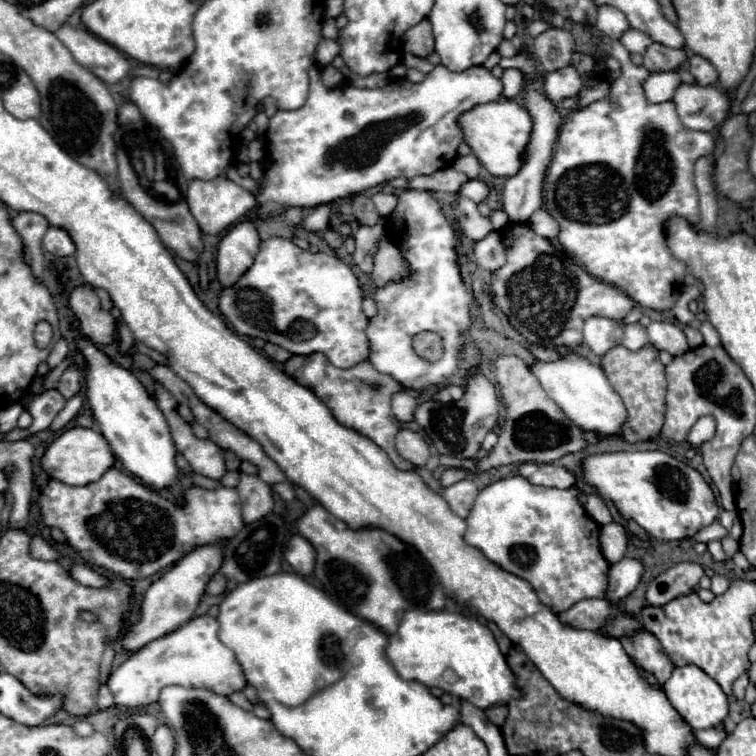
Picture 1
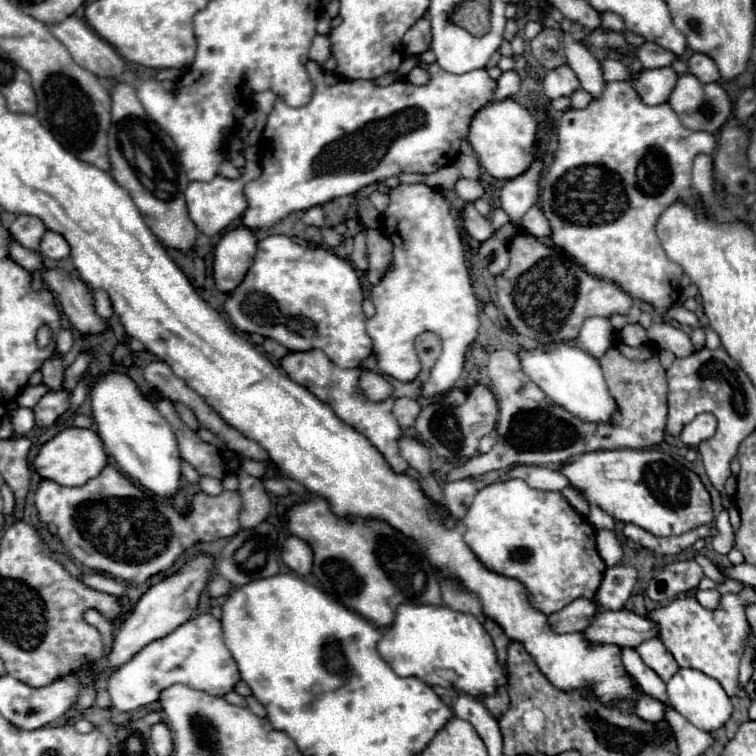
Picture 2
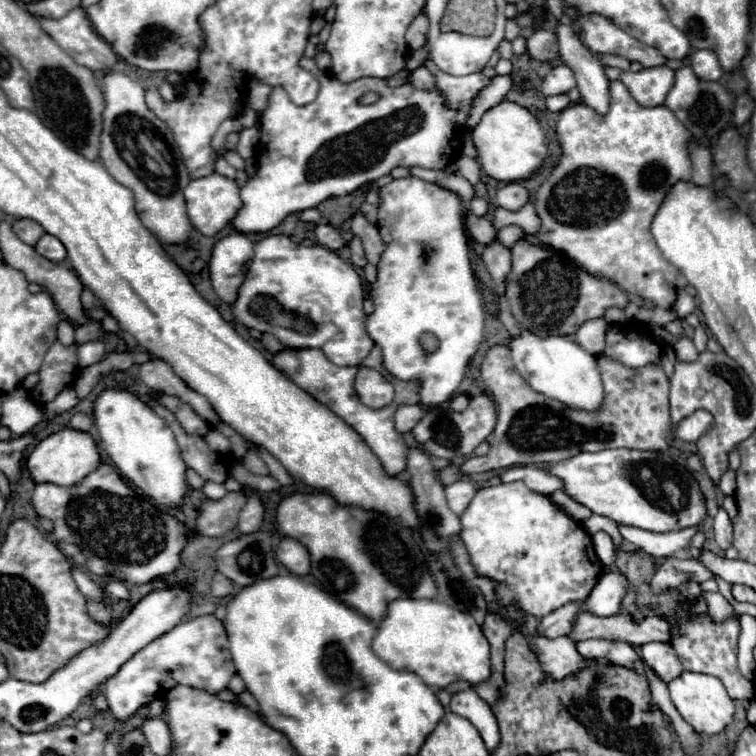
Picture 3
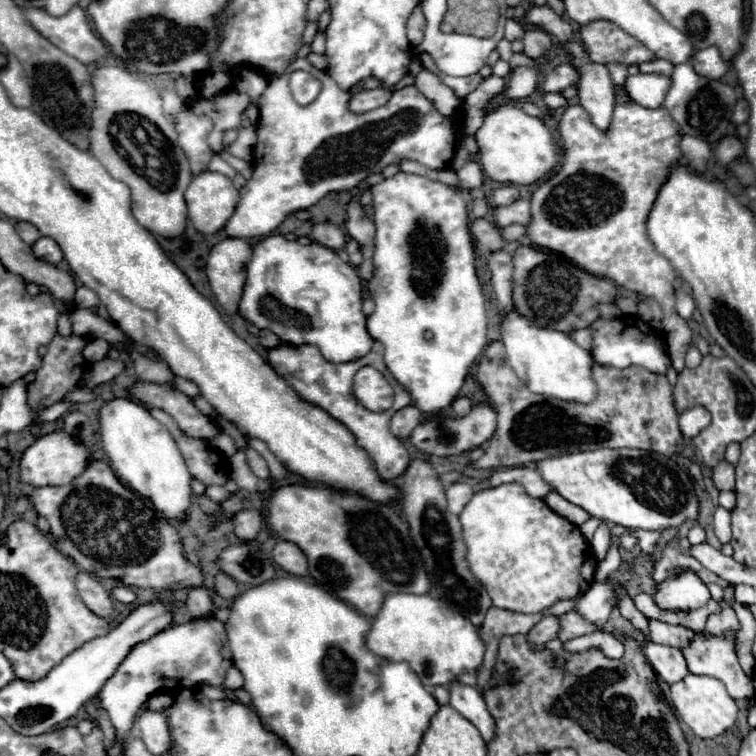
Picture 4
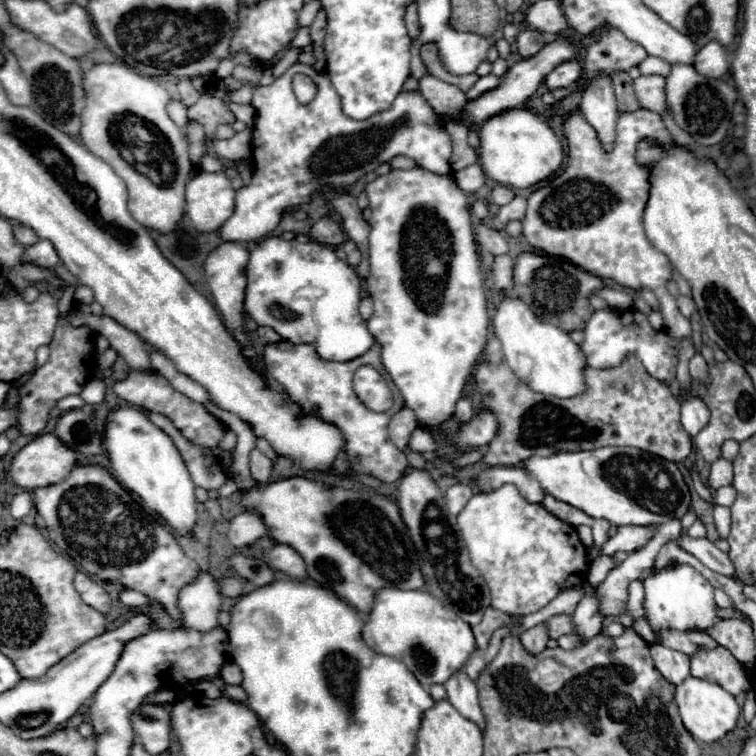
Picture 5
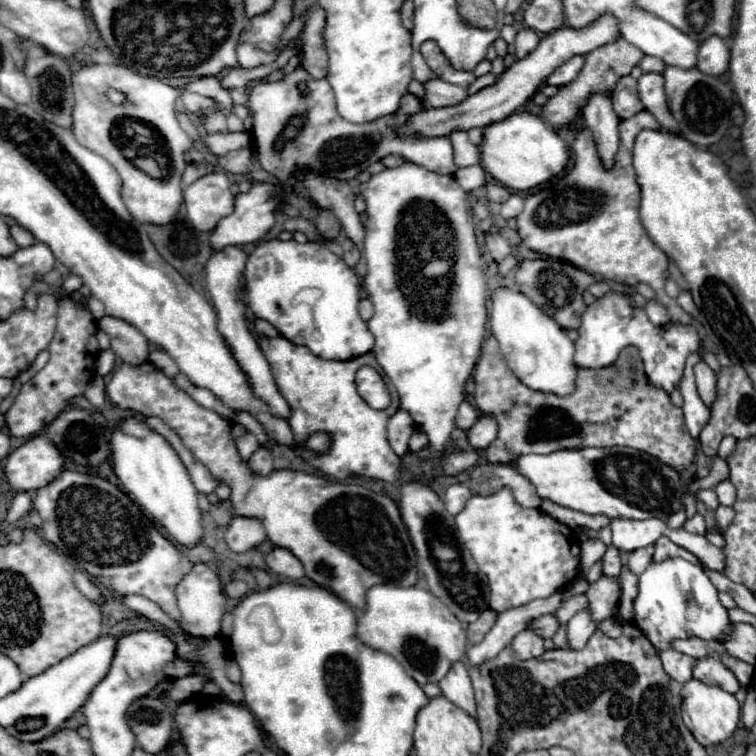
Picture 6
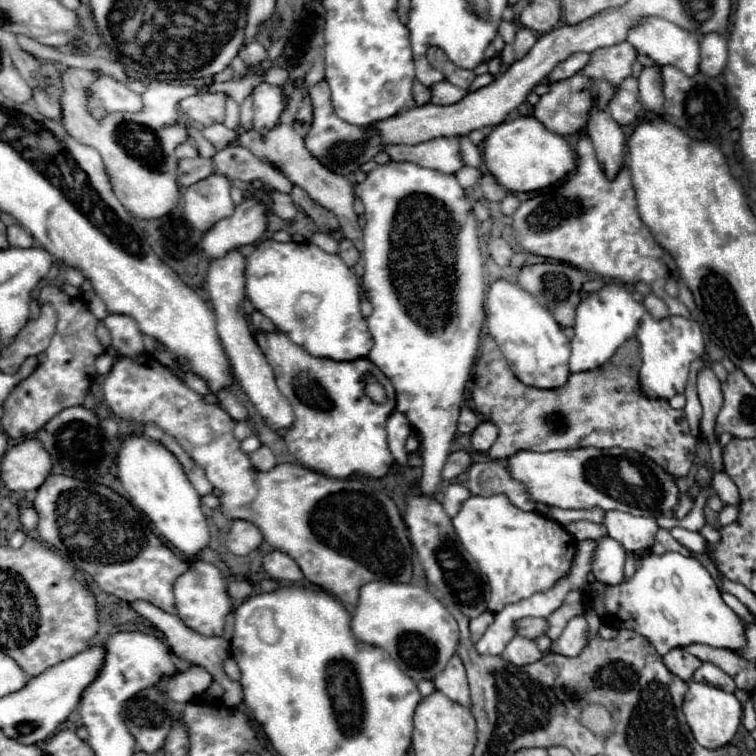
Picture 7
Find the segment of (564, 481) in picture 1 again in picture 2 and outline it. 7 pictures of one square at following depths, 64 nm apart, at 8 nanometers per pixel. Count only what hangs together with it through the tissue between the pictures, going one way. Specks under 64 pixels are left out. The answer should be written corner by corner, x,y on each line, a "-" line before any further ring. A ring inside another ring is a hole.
516,466
508,472
508,476
522,478
536,490
564,490
570,484
570,480
560,470
548,466

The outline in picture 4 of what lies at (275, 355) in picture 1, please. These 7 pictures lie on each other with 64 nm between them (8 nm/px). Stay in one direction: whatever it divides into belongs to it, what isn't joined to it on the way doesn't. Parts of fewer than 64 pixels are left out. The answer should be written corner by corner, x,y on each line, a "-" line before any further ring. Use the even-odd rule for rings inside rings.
260,330
260,344
266,350
272,350
272,348
280,346
280,338
276,338
276,334
272,334
270,330

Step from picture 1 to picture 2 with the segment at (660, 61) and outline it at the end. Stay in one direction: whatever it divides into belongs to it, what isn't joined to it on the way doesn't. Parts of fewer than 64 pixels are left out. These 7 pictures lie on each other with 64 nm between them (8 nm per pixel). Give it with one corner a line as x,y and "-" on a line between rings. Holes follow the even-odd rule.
646,42
640,46
640,50
634,52
634,56
640,58
642,66
644,68
664,68
664,66
670,66
678,56
672,54
670,50
664,50
652,42

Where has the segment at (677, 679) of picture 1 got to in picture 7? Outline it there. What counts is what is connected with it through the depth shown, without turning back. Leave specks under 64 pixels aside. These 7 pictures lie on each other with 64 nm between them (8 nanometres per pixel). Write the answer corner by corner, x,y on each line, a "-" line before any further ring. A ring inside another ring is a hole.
688,682
688,692
684,698
684,716
696,738
696,742
704,748
720,748
732,740
742,720
742,704
734,694
728,694
716,686
708,686
702,682

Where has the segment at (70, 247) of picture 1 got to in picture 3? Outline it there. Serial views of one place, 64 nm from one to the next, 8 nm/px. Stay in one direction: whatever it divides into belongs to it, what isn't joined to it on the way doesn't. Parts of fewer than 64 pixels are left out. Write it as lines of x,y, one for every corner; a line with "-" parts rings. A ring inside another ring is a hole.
44,234
44,236
40,238
36,250
38,250
38,254
46,256
46,258
52,260
52,262
62,262
62,260
66,258
66,248
64,248
64,244
62,244
56,236
52,236
52,234

